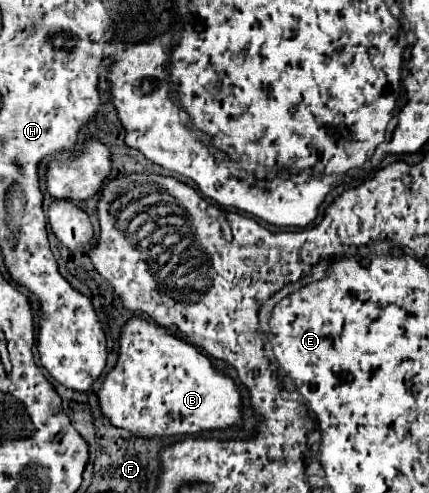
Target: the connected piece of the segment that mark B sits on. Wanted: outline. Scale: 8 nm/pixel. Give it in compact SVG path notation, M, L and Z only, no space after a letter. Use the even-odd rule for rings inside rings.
M132 318L122 328L120 340L120 362L108 372L100 392L100 408L108 416L108 420L126 428L132 434L142 436L176 436L176 434L198 434L202 430L220 430L242 424L240 418L240 392L232 378L216 370L208 356L198 352L192 344L174 338L166 328L160 328L148 320Z

